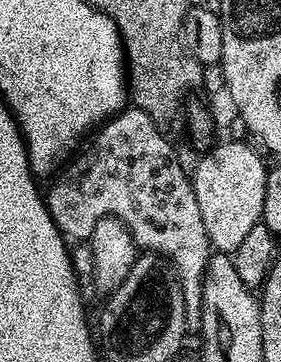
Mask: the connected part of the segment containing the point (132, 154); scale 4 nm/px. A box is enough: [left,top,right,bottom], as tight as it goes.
[47,106,211,330]

